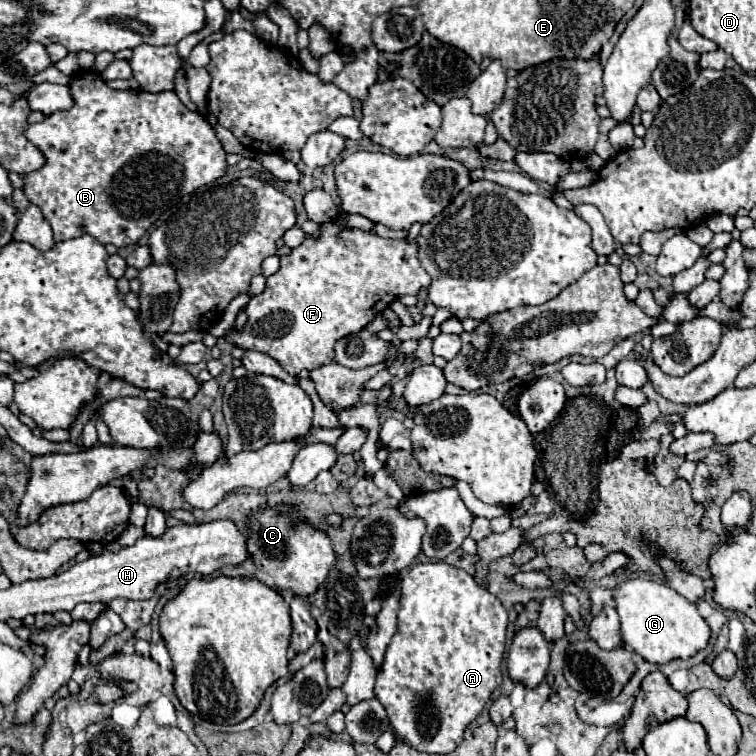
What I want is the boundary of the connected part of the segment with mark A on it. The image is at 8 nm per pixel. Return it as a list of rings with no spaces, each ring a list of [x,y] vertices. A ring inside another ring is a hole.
[[[428,562],[428,564],[414,564],[408,574],[404,576],[402,584],[400,584],[400,610],[398,610],[398,630],[386,650],[384,656],[384,664],[378,672],[376,678],[376,698],[380,700],[380,704],[386,708],[390,724],[396,732],[398,738],[402,738],[408,746],[412,746],[418,752],[432,752],[432,754],[450,754],[454,752],[454,748],[462,742],[464,730],[466,726],[476,720],[476,716],[484,710],[486,702],[490,700],[494,688],[498,688],[502,684],[502,674],[500,674],[500,662],[504,658],[504,646],[506,646],[506,626],[508,626],[508,614],[504,610],[504,606],[500,604],[500,600],[490,594],[484,586],[480,586],[468,572],[450,566],[446,562]]]

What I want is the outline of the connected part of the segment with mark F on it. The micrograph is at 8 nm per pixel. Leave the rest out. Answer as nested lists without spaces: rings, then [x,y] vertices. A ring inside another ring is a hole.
[[[340,220],[326,222],[320,228],[322,234],[318,240],[306,238],[288,256],[282,256],[282,266],[268,278],[266,290],[248,302],[246,326],[242,330],[232,328],[224,334],[226,342],[232,346],[272,356],[292,376],[298,376],[302,370],[330,364],[334,358],[334,344],[340,338],[360,332],[378,312],[390,306],[394,298],[402,294],[418,294],[418,290],[428,288],[432,280],[418,262],[416,244],[408,244],[406,240],[386,240],[356,228],[342,228]]]

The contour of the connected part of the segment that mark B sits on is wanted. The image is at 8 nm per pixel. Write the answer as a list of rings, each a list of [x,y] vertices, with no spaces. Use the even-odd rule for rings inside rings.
[[[88,70],[74,74],[70,88],[74,96],[74,106],[70,110],[54,112],[44,122],[32,124],[26,130],[30,142],[46,156],[46,164],[40,170],[22,176],[24,194],[50,222],[54,242],[90,234],[98,242],[114,244],[116,248],[136,244],[158,216],[182,196],[226,174],[228,154],[216,138],[214,128],[208,124],[206,116],[186,108],[176,92],[166,90],[150,94],[140,88],[120,92],[108,88],[98,74]]]

